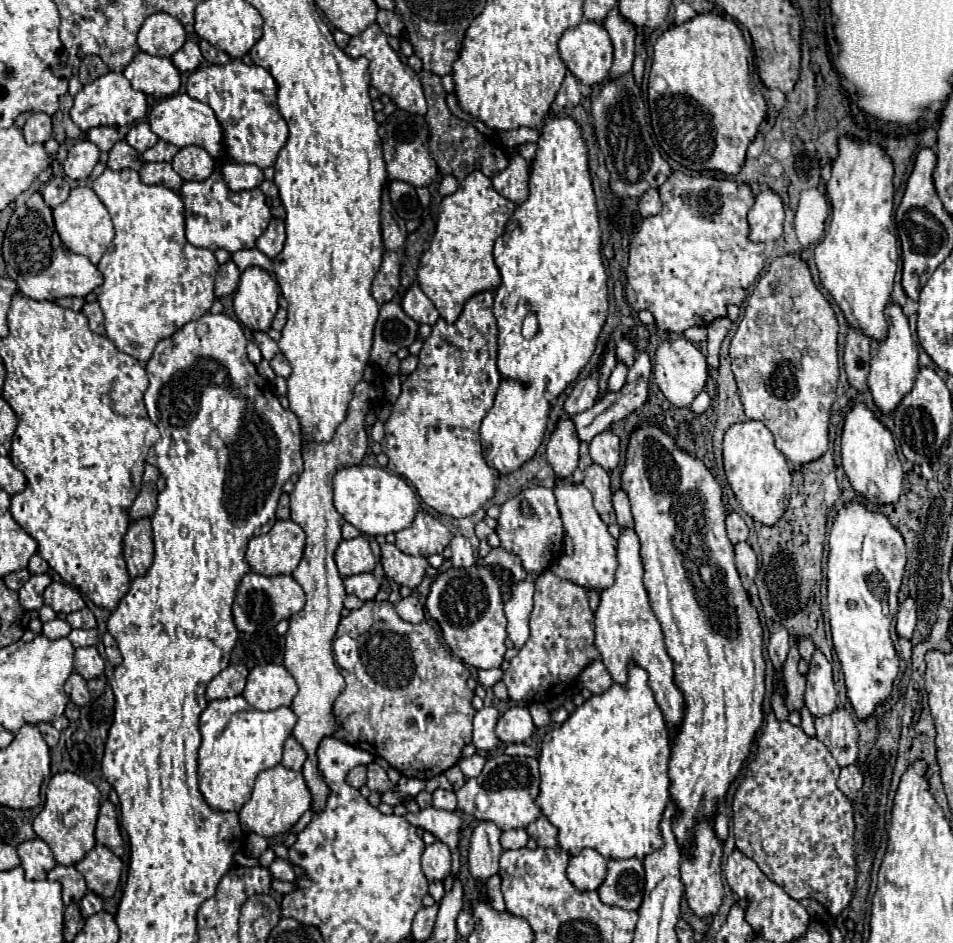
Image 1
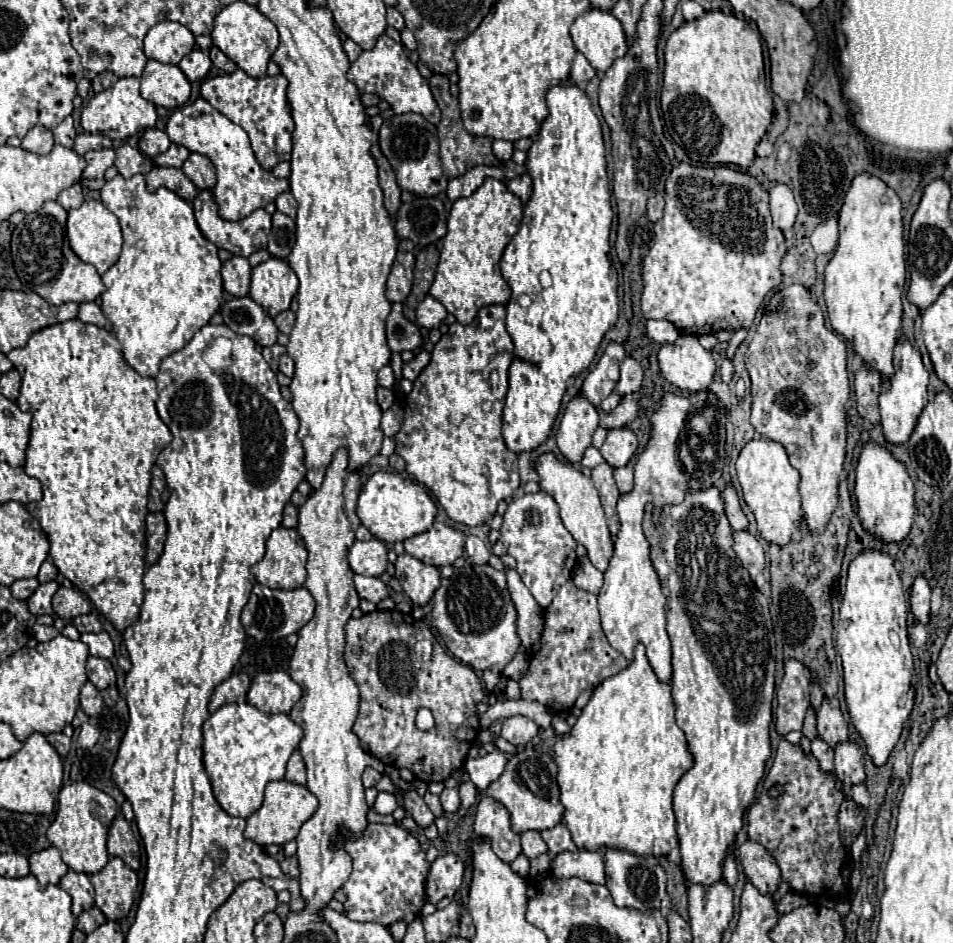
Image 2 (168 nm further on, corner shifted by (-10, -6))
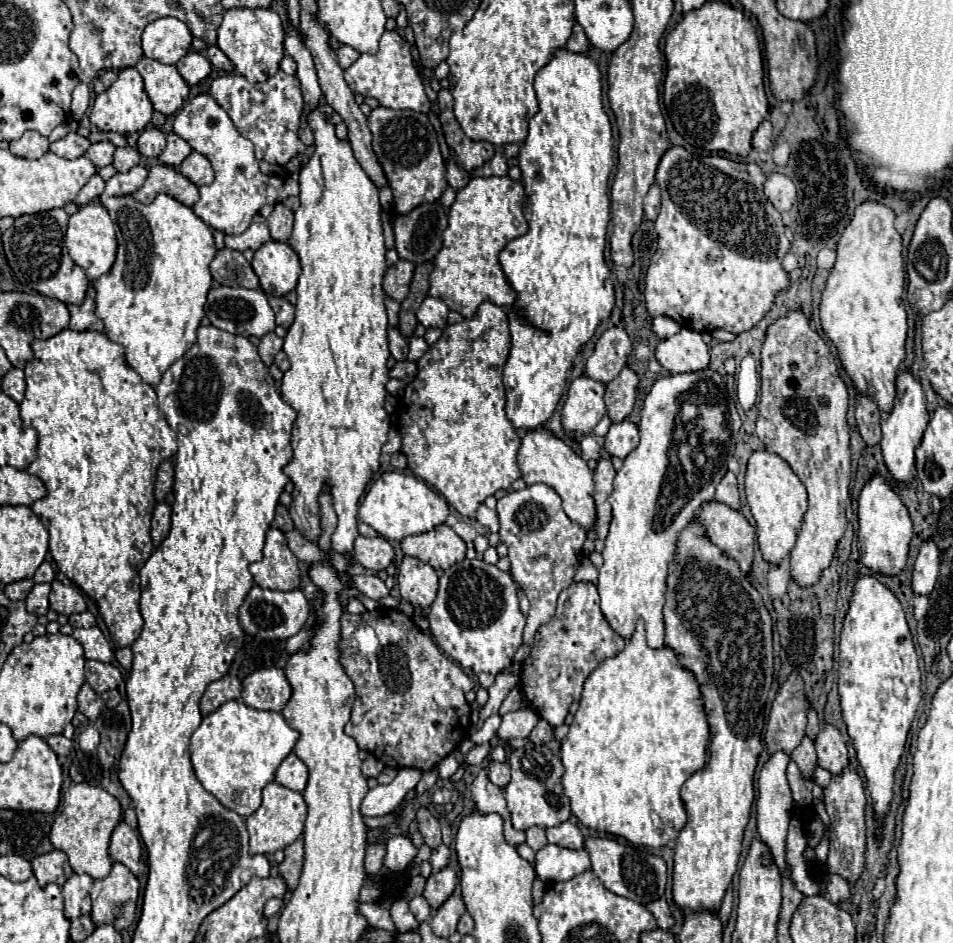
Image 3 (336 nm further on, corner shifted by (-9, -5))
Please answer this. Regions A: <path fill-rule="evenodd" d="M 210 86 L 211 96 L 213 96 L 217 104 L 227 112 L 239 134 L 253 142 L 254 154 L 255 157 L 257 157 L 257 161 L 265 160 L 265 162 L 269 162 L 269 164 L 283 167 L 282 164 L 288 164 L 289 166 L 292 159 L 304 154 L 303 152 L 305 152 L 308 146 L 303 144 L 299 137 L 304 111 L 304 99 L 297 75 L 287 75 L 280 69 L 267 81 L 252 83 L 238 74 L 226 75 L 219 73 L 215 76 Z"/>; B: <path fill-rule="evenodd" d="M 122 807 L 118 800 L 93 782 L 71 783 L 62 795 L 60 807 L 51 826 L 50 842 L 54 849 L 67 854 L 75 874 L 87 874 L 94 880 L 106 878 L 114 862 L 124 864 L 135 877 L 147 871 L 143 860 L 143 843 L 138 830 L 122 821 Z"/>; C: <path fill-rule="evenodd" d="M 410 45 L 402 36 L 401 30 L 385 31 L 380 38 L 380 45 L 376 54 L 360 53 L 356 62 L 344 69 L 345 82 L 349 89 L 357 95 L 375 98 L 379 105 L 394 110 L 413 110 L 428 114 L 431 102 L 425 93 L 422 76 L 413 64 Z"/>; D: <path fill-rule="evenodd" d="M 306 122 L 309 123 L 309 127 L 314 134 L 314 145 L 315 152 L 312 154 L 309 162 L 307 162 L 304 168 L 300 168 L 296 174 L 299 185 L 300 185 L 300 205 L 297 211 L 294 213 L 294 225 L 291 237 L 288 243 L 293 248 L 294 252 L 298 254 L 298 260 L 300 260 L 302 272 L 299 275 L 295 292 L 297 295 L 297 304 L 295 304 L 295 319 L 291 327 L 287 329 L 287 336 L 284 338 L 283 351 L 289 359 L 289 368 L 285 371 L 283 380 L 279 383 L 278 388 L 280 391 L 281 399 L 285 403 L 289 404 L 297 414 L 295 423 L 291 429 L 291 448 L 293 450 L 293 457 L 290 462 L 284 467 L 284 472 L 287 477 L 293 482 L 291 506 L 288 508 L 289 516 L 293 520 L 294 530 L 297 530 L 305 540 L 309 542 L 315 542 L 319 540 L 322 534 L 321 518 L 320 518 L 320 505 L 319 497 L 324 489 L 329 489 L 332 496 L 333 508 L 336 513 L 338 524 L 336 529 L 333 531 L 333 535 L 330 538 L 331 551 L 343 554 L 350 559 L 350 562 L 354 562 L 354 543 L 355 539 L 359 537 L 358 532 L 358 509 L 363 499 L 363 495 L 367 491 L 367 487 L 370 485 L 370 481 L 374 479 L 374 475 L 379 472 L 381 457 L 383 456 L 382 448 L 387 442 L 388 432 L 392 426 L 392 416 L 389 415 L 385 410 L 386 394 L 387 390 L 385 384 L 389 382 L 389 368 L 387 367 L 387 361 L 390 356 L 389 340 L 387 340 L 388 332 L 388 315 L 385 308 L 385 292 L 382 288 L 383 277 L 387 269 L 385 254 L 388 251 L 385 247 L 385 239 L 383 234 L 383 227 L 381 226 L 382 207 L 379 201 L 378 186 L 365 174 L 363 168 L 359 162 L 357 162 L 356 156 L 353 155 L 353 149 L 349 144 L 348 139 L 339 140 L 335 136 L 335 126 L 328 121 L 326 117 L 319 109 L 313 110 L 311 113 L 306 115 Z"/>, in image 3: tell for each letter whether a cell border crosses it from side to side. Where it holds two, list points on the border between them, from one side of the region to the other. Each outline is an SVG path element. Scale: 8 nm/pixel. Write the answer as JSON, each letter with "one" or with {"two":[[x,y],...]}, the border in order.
{"A":"one","B":{"two":[[121,820],[112,830],[108,843],[108,855],[114,861]]},"C":"one","D":"one"}

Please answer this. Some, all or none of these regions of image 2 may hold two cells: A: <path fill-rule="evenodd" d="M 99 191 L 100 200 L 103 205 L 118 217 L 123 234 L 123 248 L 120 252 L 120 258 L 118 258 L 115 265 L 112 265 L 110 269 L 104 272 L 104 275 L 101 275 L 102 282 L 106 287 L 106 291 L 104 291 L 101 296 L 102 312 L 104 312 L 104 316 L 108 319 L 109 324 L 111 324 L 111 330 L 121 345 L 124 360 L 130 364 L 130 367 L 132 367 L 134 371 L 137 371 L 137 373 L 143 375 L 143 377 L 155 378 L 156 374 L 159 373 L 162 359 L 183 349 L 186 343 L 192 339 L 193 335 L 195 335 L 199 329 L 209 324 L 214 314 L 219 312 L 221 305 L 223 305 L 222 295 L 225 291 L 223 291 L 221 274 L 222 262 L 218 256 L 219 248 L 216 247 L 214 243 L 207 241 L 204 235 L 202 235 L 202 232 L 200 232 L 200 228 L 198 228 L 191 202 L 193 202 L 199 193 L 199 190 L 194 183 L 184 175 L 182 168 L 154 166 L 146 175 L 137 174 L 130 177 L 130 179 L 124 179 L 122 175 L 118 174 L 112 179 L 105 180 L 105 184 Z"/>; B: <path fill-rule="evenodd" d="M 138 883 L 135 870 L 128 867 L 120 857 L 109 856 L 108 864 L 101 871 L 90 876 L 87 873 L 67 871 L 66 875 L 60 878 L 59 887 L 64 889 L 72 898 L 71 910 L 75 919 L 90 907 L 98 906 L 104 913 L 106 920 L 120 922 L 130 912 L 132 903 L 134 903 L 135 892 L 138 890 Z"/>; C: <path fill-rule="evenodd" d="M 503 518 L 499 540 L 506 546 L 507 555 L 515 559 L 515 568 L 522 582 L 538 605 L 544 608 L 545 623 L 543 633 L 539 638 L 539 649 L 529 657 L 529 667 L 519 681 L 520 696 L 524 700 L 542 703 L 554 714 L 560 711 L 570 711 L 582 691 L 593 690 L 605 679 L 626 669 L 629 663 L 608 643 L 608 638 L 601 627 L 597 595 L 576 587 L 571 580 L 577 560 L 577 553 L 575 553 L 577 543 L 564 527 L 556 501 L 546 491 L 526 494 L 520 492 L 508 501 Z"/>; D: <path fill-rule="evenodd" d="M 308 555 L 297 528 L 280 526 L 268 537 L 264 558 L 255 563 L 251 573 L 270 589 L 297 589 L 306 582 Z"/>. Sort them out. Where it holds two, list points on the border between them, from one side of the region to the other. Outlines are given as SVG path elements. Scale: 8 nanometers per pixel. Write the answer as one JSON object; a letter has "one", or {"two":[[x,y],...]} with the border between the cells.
{"A":{"two":[[145,175],[144,180],[149,190],[152,191],[159,186],[165,186],[190,202]]},"B":{"two":[[89,876],[94,889],[93,900],[95,905]]},"C":{"two":[[570,580],[555,593],[545,609]]},"D":"one"}

